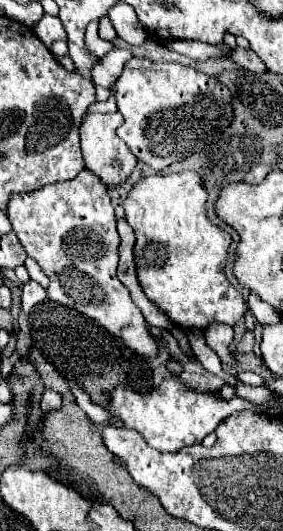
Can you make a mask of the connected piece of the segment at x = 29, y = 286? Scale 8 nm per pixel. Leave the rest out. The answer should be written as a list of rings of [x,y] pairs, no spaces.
[[[30,281],[24,285],[24,293],[22,293],[22,309],[24,311],[32,311],[32,307],[42,303],[44,299],[46,299],[46,291],[36,281]]]

